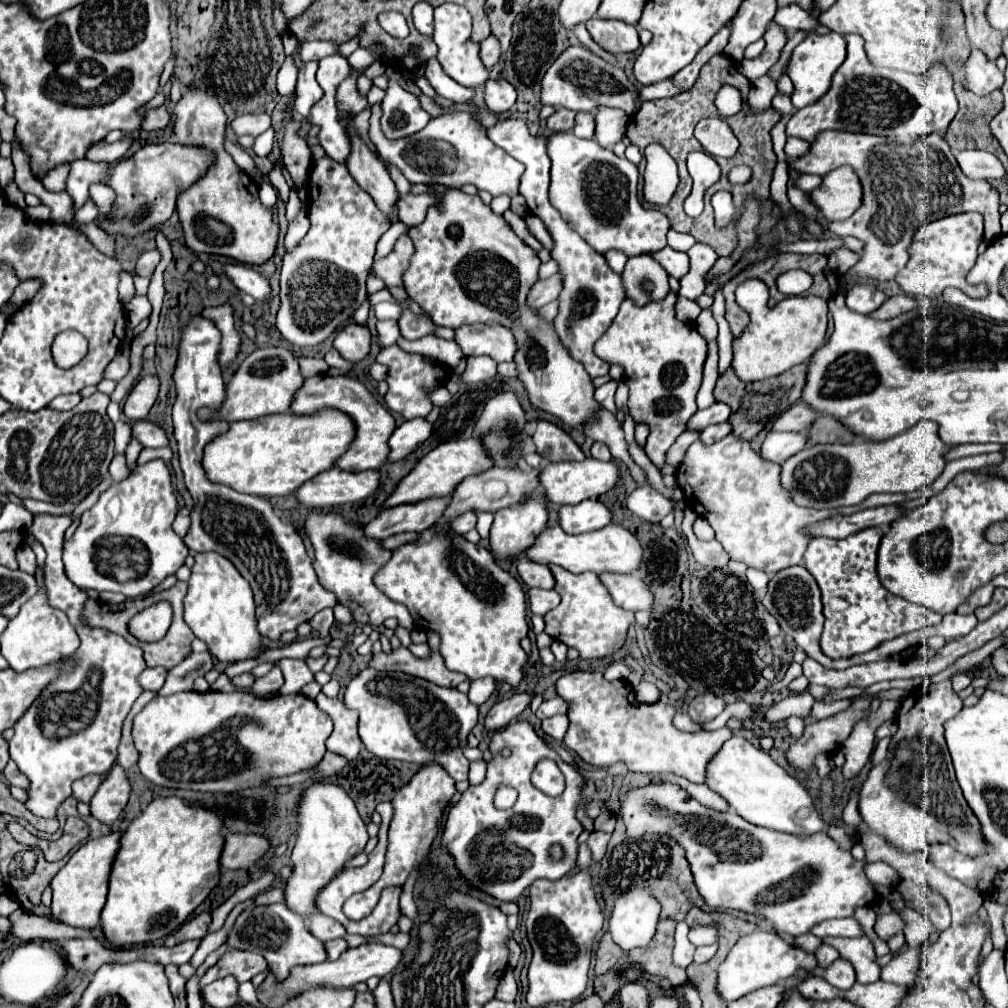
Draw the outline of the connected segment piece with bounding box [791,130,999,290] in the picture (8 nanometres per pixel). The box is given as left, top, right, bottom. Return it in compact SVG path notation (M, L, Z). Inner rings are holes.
M825 130L817 136L817 142L811 144L811 152L803 158L797 158L791 162L793 168L797 172L809 172L809 174L819 174L825 176L831 170L849 164L861 180L863 186L863 206L861 210L857 210L851 218L847 218L845 222L827 222L827 230L839 238L845 236L855 236L859 240L865 242L861 260L849 270L845 272L845 290L853 288L859 280L879 280L879 282L889 282L897 276L897 272L909 262L909 246L913 242L915 232L931 222L931 220L939 220L951 214L959 214L959 212L979 212L985 218L985 240L993 242L995 236L999 236L999 194L997 190L989 184L989 182L973 182L969 178L965 178L965 174L961 172L951 146L945 142L945 138L939 132L933 132L925 138L919 138L913 144L899 144L891 138L883 138L883 136L869 136L869 134L853 134L853 132L837 132L837 130Z

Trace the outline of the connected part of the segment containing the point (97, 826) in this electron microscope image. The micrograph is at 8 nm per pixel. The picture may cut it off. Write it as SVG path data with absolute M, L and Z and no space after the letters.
M87 816L87 818L85 818L85 822L89 824L90 828L89 839L97 838L97 836L105 836L107 832L111 832L107 826L103 826L101 822L97 822L93 816Z

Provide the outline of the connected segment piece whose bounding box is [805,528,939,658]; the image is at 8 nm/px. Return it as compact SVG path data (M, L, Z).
M865 528L843 540L813 538L805 550L805 566L815 576L823 594L825 630L821 636L821 650L829 658L849 658L869 652L885 640L939 622L939 614L933 610L897 598L883 588L877 576L877 548L881 536L881 528Z

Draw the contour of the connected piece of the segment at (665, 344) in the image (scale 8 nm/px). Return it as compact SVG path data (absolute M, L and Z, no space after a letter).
M669 290L663 300L647 302L645 306L625 300L611 328L597 340L595 354L625 368L625 382L629 386L629 412L637 424L649 426L645 454L661 468L665 452L675 438L685 430L685 422L697 412L695 396L701 388L701 372L707 356L707 346L695 324L679 322L675 316L677 292Z

